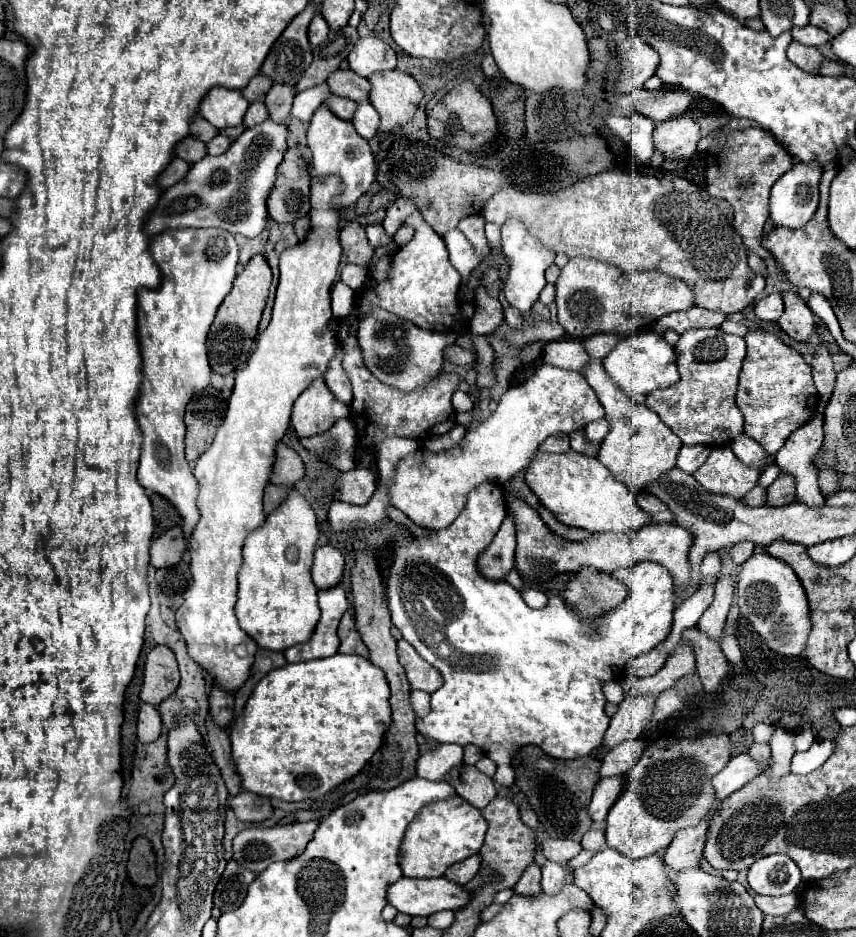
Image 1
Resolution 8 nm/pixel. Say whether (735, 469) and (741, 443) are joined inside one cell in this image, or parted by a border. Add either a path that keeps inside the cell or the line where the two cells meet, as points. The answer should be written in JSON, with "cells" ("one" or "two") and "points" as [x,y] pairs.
{"cells":"two","points":[[731,445],[735,456],[750,465],[761,465],[768,455]]}

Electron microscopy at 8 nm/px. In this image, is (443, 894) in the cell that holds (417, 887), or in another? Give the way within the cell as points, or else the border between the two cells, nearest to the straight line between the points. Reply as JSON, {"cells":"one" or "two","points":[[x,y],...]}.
{"cells":"one","points":[[431,886]]}

